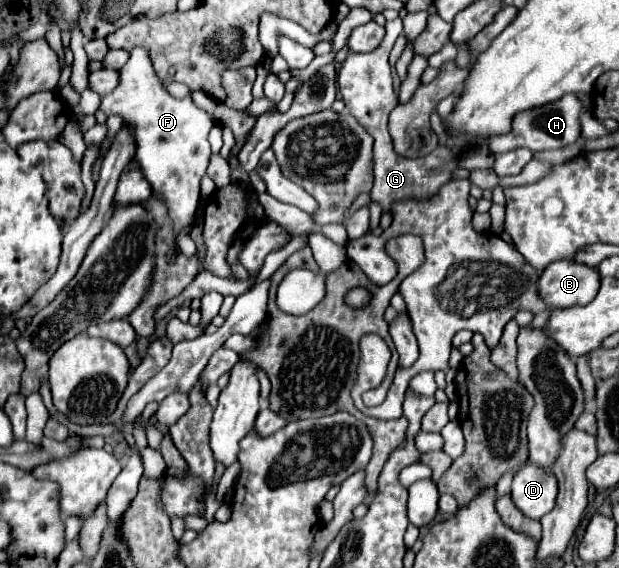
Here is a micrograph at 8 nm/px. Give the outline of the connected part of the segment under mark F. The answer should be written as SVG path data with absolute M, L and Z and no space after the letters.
M143 47L131 51L129 61L119 71L119 85L115 91L101 99L99 109L109 115L119 115L123 127L129 127L135 135L135 161L151 185L151 191L159 195L169 211L173 229L165 237L165 257L175 259L179 251L177 235L189 233L195 223L197 201L201 193L201 179L211 159L211 147L207 135L213 127L213 119L195 107L191 97L175 99L165 91L165 85L157 79L149 53Z

